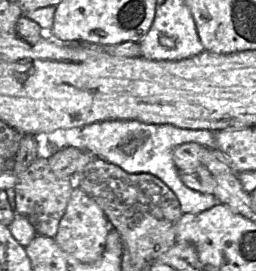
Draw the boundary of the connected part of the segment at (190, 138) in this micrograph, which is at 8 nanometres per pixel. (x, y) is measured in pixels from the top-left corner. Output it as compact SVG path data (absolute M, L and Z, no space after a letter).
M114 120L97 122L77 129L69 129L60 131L59 133L53 132L48 135L39 135L34 137L40 137L40 157L47 158L54 151L57 151L52 149L52 145L55 143L55 146L57 146L58 149L66 146L72 146L80 150L88 151L96 157L116 165L130 174L149 173L158 177L174 192L183 213L198 214L221 204L213 194L203 194L188 188L181 181L179 176L180 172L177 170L173 160L174 148L184 143L194 142L204 147L216 148L214 132L212 131L182 129L169 124L147 124L135 120Z

